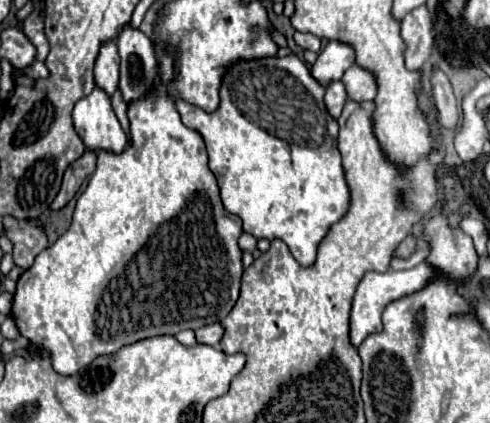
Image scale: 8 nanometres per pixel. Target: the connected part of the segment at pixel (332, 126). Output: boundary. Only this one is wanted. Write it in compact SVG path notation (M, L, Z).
M275 56L243 60L231 66L223 78L219 94L221 104L211 114L183 100L177 102L177 110L183 124L197 130L205 138L209 168L217 176L225 210L237 214L243 220L243 232L255 236L257 240L283 240L295 260L309 268L315 264L321 240L327 236L329 228L345 216L351 202L351 190L345 180L341 154L337 148L337 120L323 104L325 88L311 76L307 64L303 64L297 56Z

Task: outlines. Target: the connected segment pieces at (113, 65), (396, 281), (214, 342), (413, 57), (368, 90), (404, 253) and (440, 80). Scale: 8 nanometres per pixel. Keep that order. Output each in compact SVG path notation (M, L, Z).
M105 40L95 60L95 84L101 86L109 96L119 84L119 54L115 40Z
M421 262L415 268L409 270L399 270L399 272L367 272L363 276L363 280L357 286L355 298L353 298L353 310L351 310L351 344L359 346L363 342L365 336L379 332L383 328L381 324L381 314L385 310L385 306L393 300L399 300L403 296L409 296L413 292L419 292L427 286L427 282L439 278L441 272L437 268L433 268L429 262Z
M215 322L215 324L209 324L209 326L203 326L203 328L199 328L199 330L195 330L195 334L197 334L197 340L201 342L201 344L209 344L209 346L219 346L219 340L221 340L221 336L223 336L223 326L219 324L219 322Z
M425 6L409 12L401 20L401 36L405 42L405 66L407 70L419 70L431 56L433 48L433 20Z
M353 64L345 76L343 76L345 88L347 88L347 98L349 100L373 100L377 96L377 84L375 84L375 76L369 70L363 70L361 66Z
M407 236L395 250L395 258L403 258L407 260L411 254L415 252L415 238L413 236Z
M431 68L431 86L435 96L435 106L439 110L443 126L449 130L455 130L459 126L459 108L447 74L441 72L439 68Z

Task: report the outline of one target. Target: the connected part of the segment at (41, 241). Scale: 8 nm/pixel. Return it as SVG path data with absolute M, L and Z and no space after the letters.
M11 216L3 218L5 234L13 242L13 260L17 266L27 270L35 256L47 248L47 236L35 220L17 220Z

